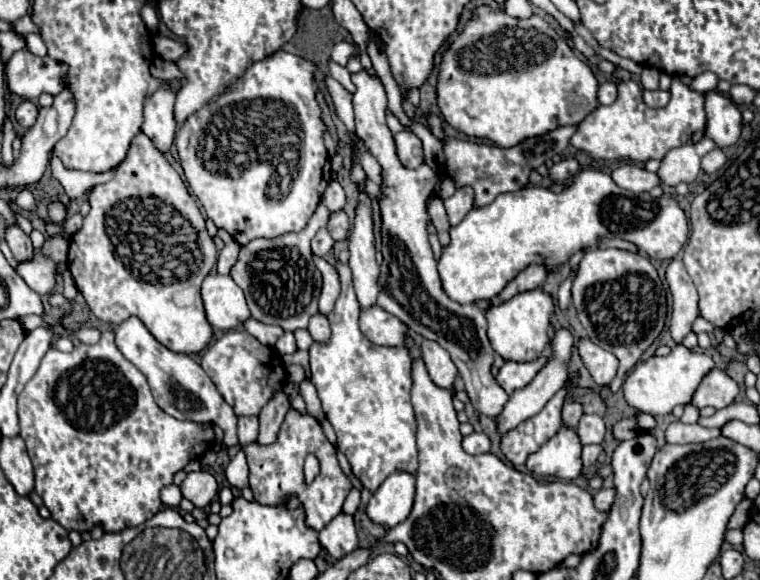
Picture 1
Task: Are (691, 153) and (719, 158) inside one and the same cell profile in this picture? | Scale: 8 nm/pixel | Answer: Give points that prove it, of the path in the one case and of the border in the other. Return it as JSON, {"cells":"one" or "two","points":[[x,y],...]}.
{"cells":"two","points":[[702,174],[702,158],[708,152],[710,152],[710,150],[713,150],[716,147]]}

